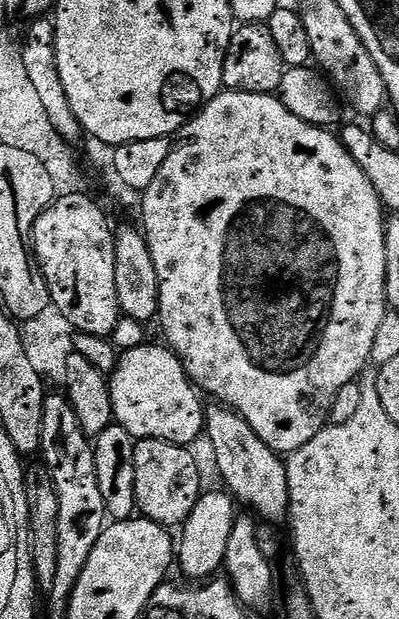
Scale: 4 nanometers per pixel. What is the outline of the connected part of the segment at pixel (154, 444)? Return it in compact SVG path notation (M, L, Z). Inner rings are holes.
M152 437L136 440L133 455L133 468L137 478L135 504L142 516L168 527L179 527L186 521L204 488L203 481L199 478L199 465L191 452L190 448Z

